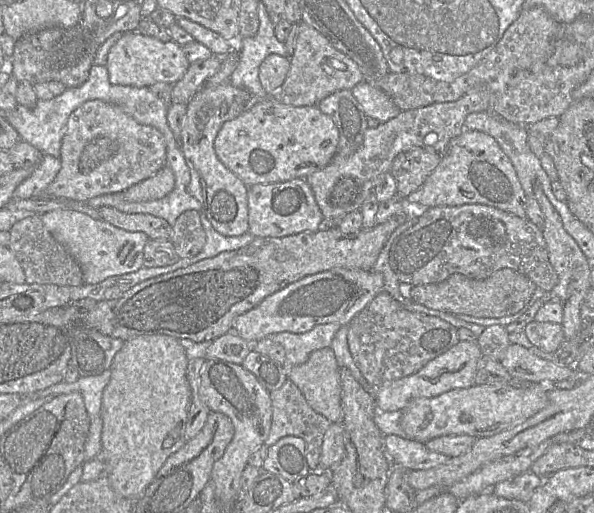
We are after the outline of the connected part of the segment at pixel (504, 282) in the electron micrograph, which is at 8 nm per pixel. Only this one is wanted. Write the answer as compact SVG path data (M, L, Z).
M503 268L486 279L472 279L455 273L439 283L412 286L411 299L430 309L451 314L501 318L520 311L531 299L536 288L536 284L526 275L510 268Z

